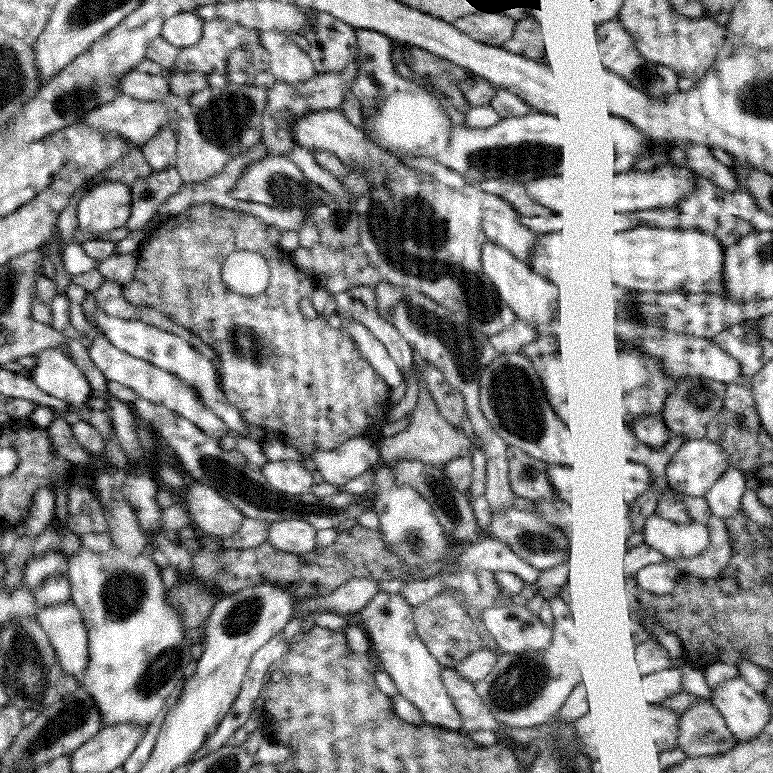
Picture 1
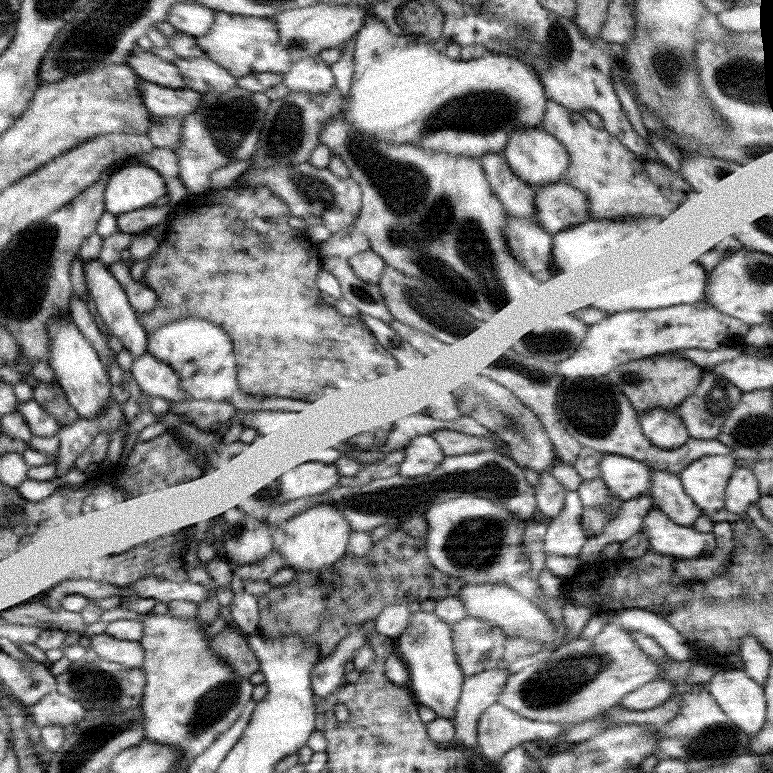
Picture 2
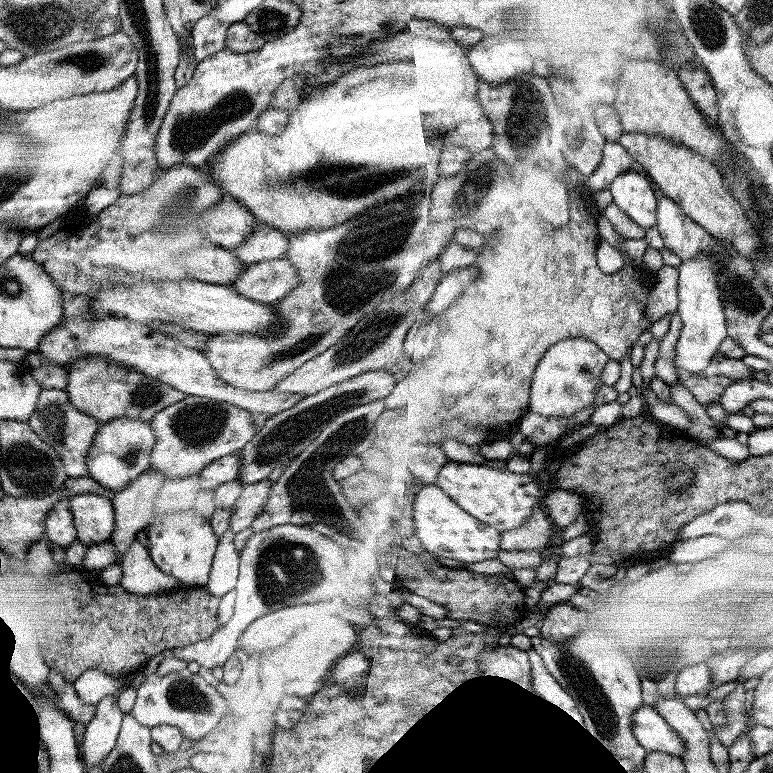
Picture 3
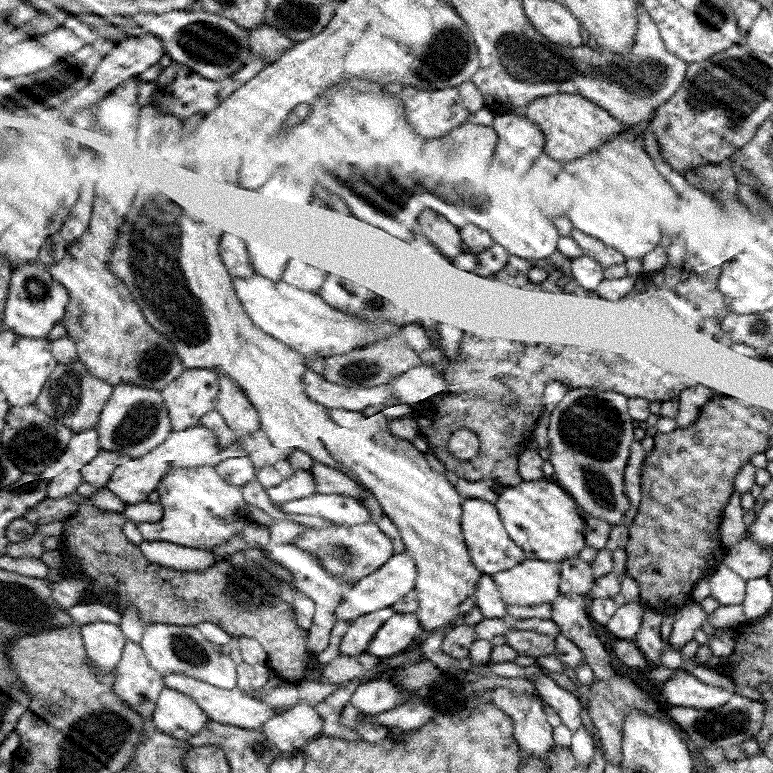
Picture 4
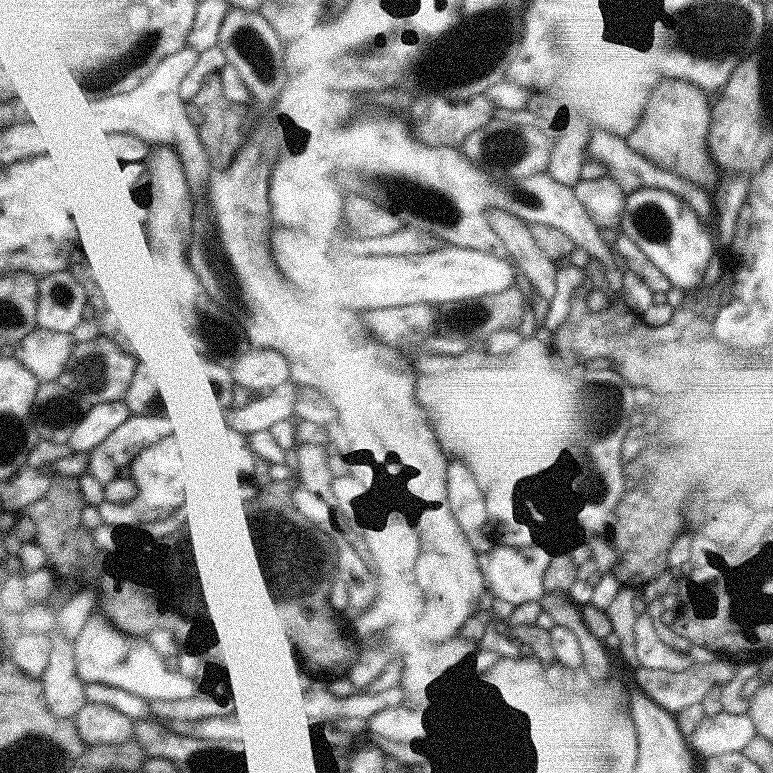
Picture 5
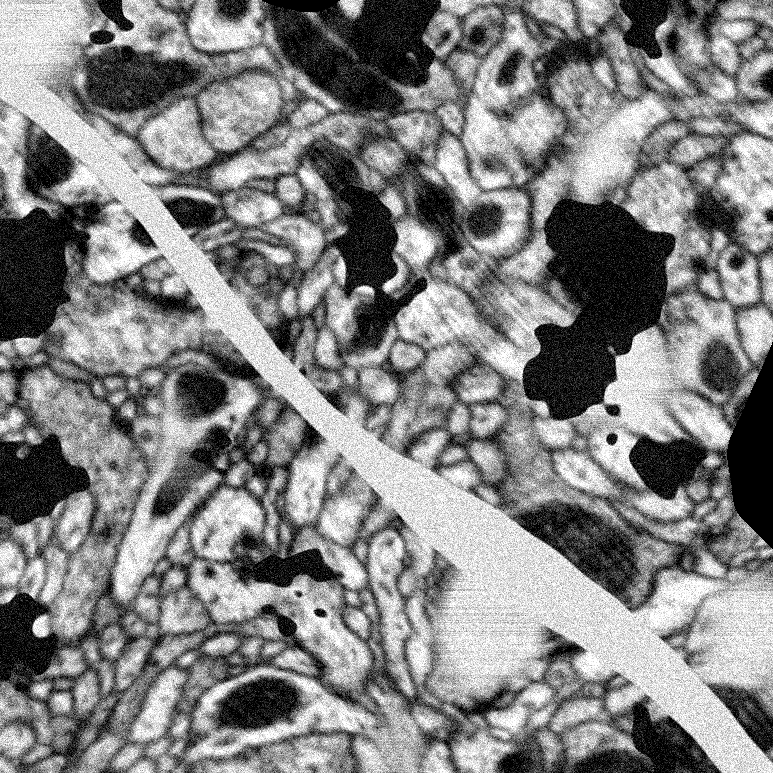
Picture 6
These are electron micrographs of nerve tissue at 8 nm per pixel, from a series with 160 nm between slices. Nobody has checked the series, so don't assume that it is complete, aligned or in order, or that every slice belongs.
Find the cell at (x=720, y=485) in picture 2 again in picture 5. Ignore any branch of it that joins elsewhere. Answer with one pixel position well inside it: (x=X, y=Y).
(x=141, y=431)

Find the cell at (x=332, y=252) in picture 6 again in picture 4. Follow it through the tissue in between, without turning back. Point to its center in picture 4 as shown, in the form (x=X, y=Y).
(x=440, y=232)

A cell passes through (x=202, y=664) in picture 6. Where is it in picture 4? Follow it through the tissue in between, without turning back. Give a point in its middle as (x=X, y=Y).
(x=525, y=643)

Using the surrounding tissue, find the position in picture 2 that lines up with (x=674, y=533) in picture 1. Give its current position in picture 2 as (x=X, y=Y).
(x=690, y=541)

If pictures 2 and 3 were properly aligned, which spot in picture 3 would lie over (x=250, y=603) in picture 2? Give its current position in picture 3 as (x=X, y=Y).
(x=523, y=575)

